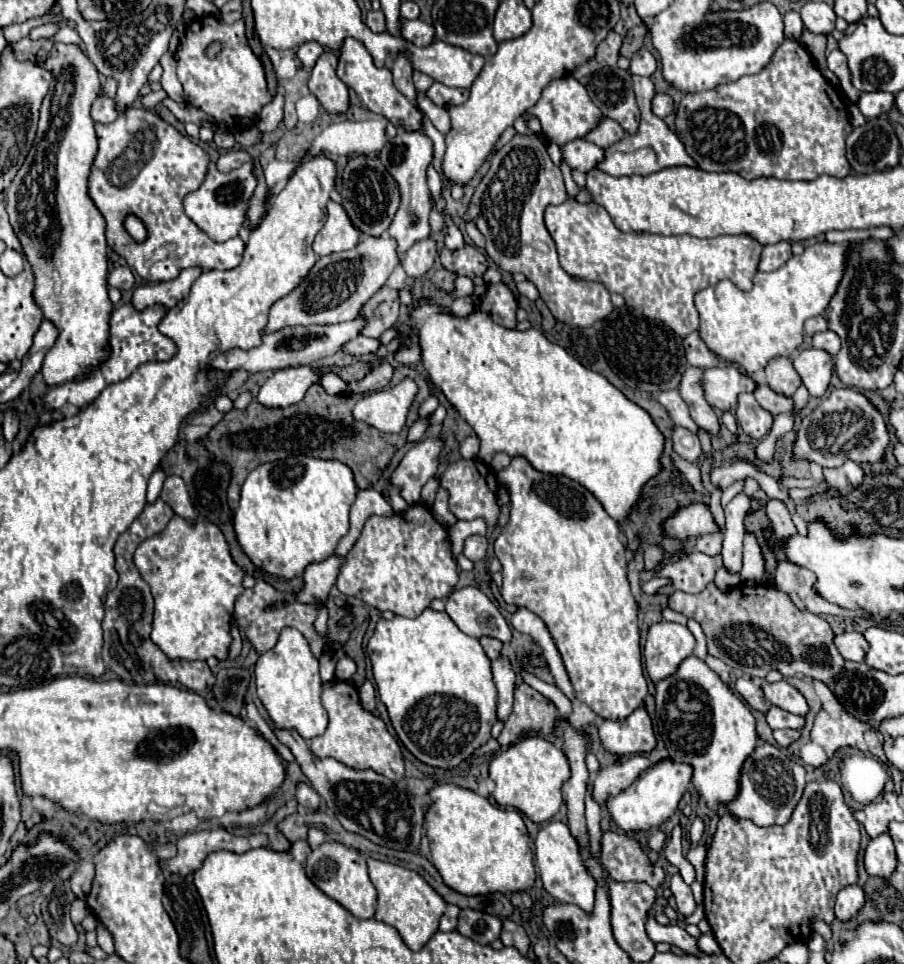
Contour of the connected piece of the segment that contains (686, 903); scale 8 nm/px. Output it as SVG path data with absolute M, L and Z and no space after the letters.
M674 874L674 876L672 876L672 880L670 880L670 890L672 890L674 898L676 898L678 912L680 912L682 916L692 914L694 908L696 908L696 902L694 902L694 896L692 896L690 886L682 880L680 874Z

